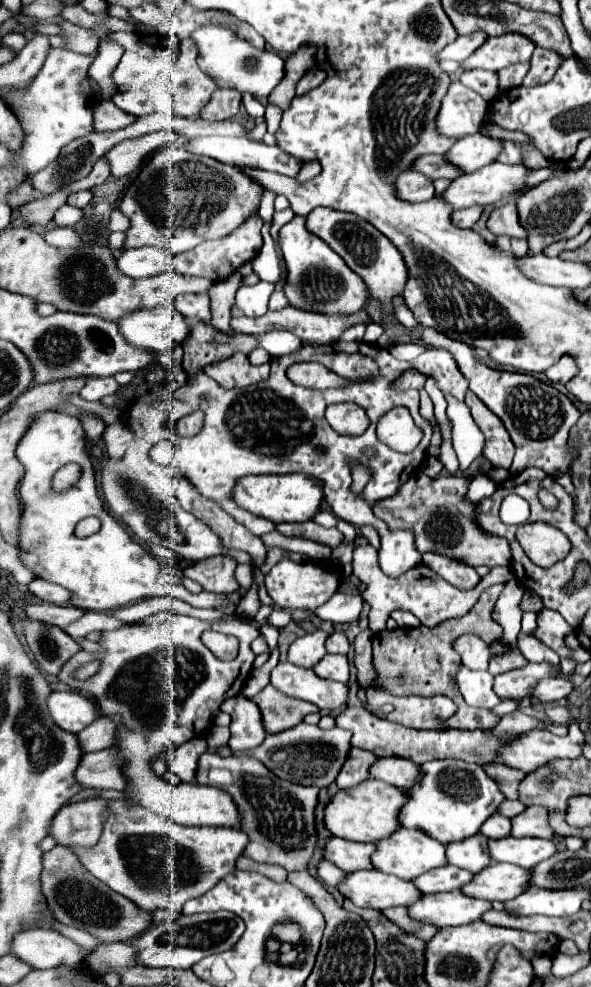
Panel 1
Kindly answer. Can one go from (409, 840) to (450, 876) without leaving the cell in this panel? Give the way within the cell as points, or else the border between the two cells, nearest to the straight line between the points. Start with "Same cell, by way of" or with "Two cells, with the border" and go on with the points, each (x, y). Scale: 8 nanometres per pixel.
Two cells, with the border (411, 880), (417, 878), (419, 875), (425, 874), (427, 871), (433, 870), (437, 867), (444, 867), (448, 864)

